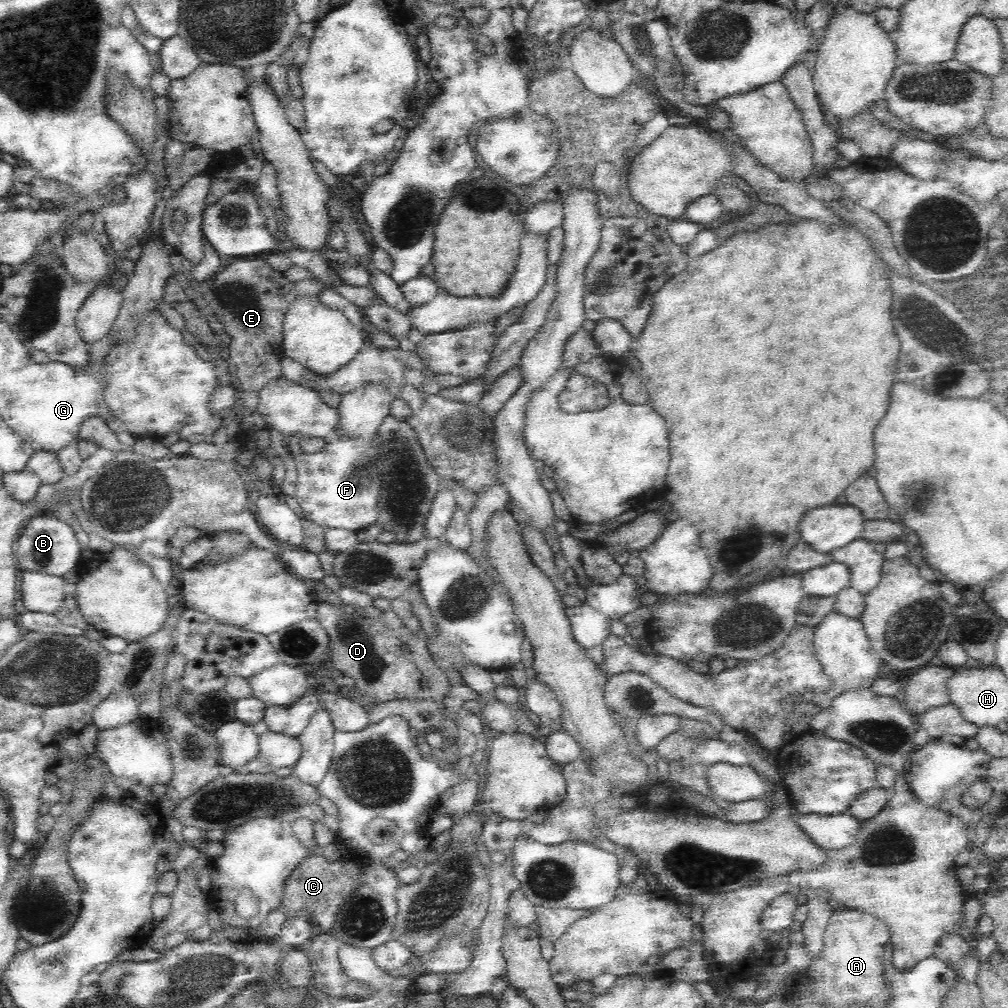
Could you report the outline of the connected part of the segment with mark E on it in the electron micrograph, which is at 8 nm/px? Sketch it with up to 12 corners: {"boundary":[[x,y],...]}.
{"boundary":[[235,260],[205,303],[232,337],[231,386],[283,377],[283,321],[300,293],[268,261]]}

